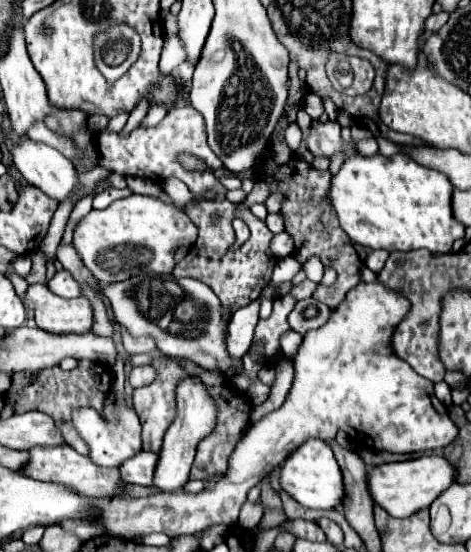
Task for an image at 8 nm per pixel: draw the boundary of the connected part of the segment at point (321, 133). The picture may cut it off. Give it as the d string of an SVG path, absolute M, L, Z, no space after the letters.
M319 119L317 121L311 121L311 127L309 127L309 135L305 139L307 143L307 149L313 153L313 155L325 155L325 157L331 157L335 151L345 151L347 155L349 153L355 153L355 149L349 145L349 147L343 147L341 145L341 125L339 123L321 123Z

